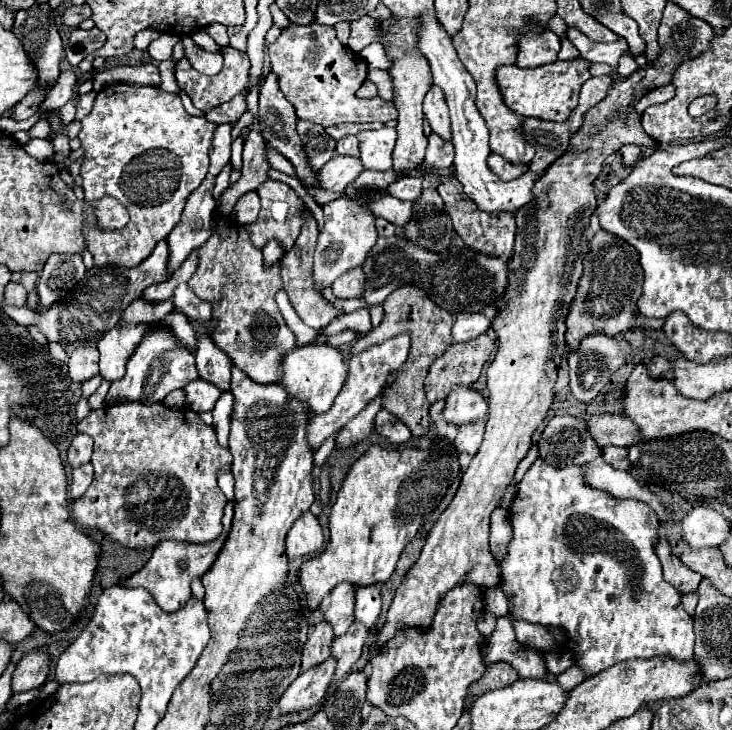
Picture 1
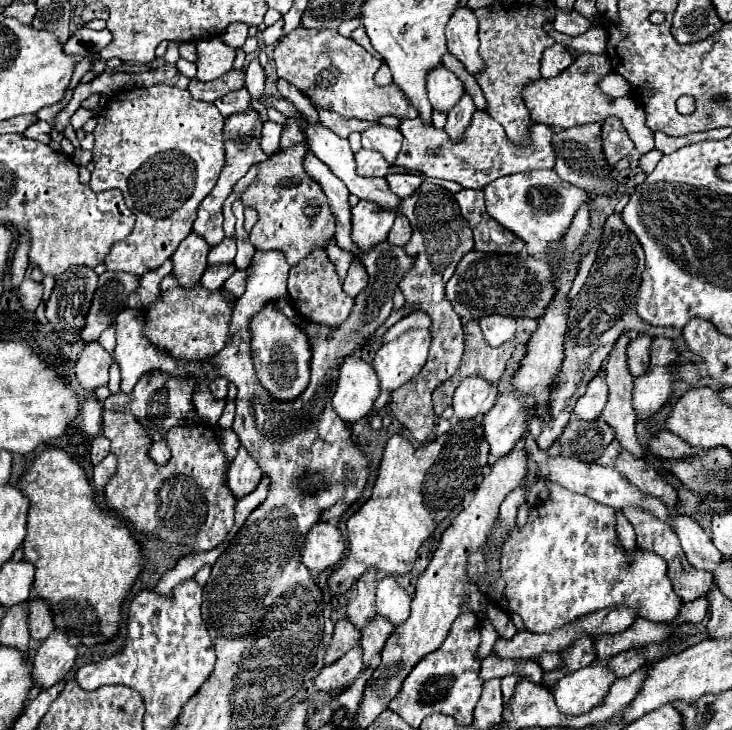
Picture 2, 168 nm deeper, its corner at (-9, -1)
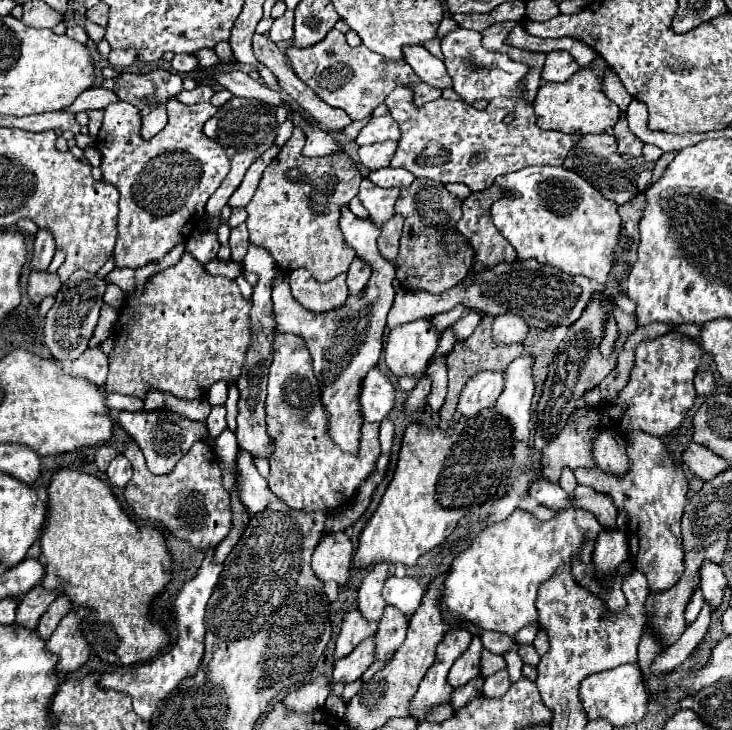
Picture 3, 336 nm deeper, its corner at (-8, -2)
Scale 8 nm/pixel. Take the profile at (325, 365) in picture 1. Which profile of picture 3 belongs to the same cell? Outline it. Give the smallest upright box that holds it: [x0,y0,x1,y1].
[359,368,395,422]

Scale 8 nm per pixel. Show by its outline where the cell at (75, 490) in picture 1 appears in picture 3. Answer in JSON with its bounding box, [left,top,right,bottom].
[105,454,131,488]

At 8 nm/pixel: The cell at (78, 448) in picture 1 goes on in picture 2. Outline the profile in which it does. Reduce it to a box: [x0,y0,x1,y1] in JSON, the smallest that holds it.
[92,437,110,465]

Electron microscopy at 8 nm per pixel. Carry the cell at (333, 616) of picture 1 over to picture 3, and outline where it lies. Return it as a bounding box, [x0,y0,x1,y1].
[359,562,389,622]

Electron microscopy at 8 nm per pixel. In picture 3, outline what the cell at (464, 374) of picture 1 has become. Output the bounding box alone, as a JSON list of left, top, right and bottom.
[439,316,523,420]

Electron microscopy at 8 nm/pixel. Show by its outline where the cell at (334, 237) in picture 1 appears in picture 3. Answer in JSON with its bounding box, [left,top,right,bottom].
[359,178,399,226]

